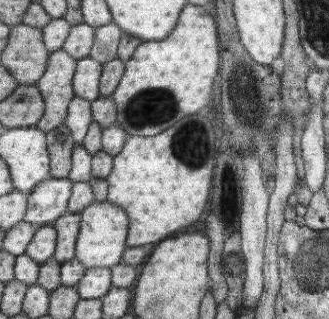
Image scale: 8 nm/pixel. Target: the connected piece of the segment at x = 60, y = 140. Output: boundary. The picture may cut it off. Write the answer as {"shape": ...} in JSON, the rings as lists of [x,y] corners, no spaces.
{"shape":[[[66,122],[53,131],[47,131],[53,156],[53,176],[70,178],[74,168],[75,148],[79,145],[72,127]]]}

